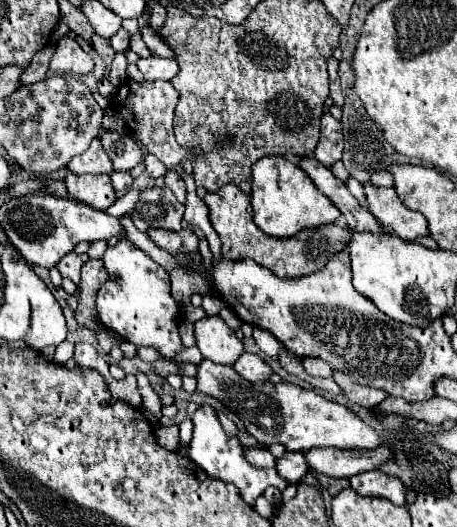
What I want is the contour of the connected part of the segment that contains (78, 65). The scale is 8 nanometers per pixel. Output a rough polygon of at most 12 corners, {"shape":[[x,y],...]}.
{"shape":[[62,37],[50,69],[86,75],[94,61],[74,39]]}

